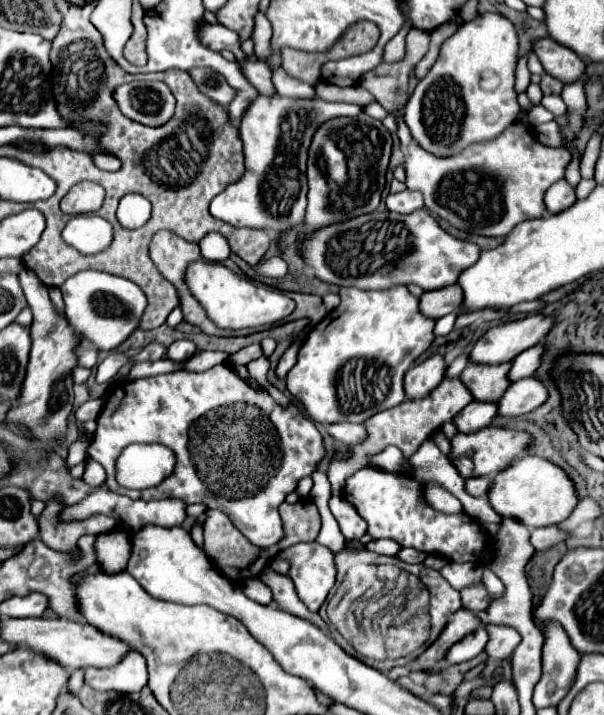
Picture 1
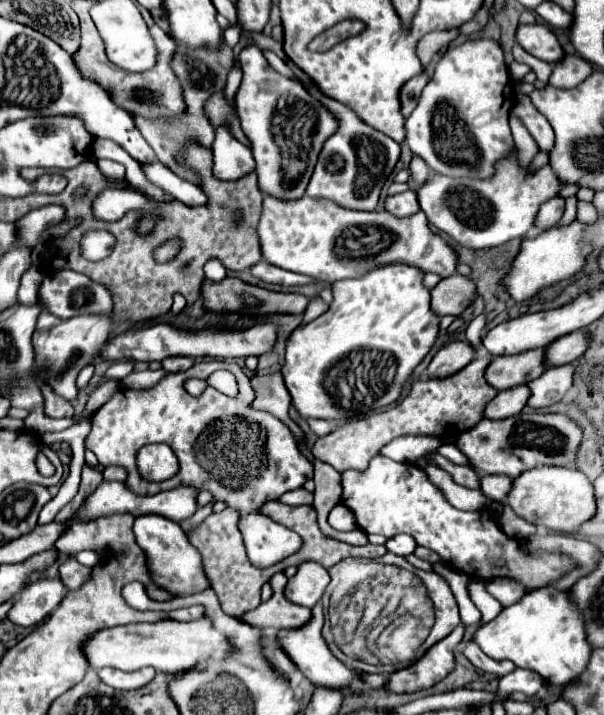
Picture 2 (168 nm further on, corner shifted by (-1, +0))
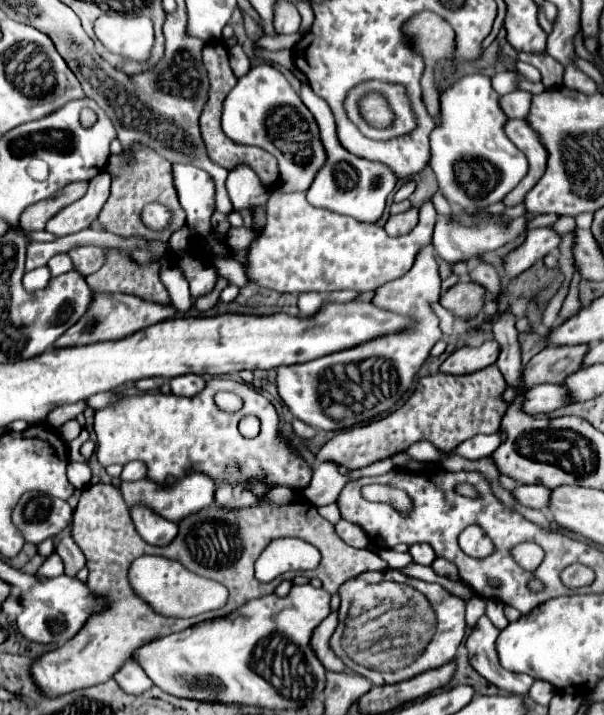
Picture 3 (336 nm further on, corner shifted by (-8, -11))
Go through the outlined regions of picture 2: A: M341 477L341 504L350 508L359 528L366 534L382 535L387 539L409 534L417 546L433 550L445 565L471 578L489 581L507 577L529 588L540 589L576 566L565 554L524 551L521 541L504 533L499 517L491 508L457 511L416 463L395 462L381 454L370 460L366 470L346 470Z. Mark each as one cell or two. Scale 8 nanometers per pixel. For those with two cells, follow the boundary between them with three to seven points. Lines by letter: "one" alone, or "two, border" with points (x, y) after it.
A: one

